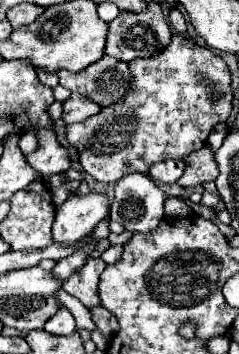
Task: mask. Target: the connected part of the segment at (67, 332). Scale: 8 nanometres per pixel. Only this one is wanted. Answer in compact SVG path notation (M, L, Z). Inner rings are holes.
M61 308L51 320L47 320L43 330L53 336L71 336L77 332L77 326L75 326L73 314L67 308Z

